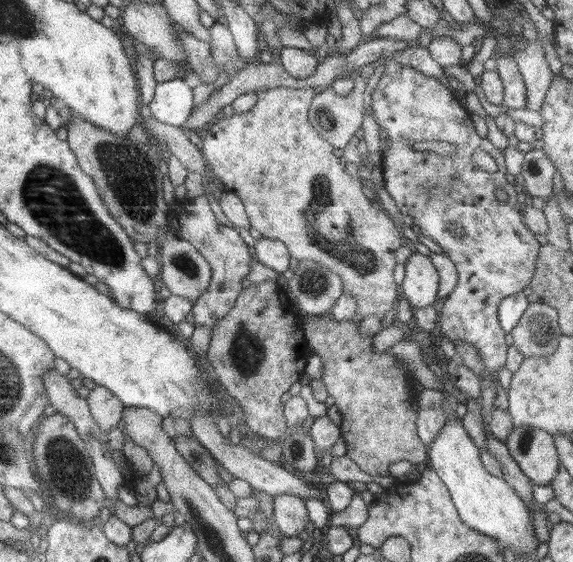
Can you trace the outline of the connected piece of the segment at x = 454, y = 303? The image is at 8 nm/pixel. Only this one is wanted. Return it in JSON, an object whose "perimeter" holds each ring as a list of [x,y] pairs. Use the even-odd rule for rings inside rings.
{"perimeter":[[[387,59],[385,72],[381,75],[371,96],[371,108],[376,121],[389,136],[389,146],[387,146],[389,150],[382,156],[385,190],[393,198],[403,216],[410,216],[414,225],[421,229],[421,233],[439,244],[456,266],[459,274],[456,288],[444,299],[445,302],[442,302],[442,308],[440,308],[439,338],[445,336],[451,342],[464,340],[471,343],[479,353],[482,366],[486,370],[486,376],[481,378],[482,396],[479,399],[485,418],[483,430],[485,430],[485,442],[487,442],[486,450],[500,462],[503,478],[526,504],[533,519],[534,510],[531,507],[534,499],[531,488],[533,482],[523,474],[517,462],[513,460],[506,444],[493,437],[488,428],[489,416],[495,410],[496,388],[494,384],[497,382],[499,368],[505,366],[508,348],[508,344],[505,343],[506,332],[501,328],[498,319],[499,303],[503,298],[530,287],[535,261],[540,251],[536,236],[525,227],[521,220],[521,214],[519,214],[521,205],[517,202],[518,194],[514,186],[506,180],[505,175],[508,171],[504,162],[504,152],[495,148],[489,139],[483,139],[477,135],[473,121],[471,121],[471,113],[459,105],[459,101],[455,99],[451,91],[437,78],[429,77],[407,66],[401,66],[396,60]],[[437,140],[450,142],[455,146],[455,152],[451,153],[451,156],[443,156],[425,150],[425,145]],[[475,150],[485,151],[489,157],[493,157],[497,163],[497,172],[486,172],[476,166],[471,158]],[[497,189],[503,189],[509,195],[509,199],[499,202],[495,196]],[[451,224],[461,226],[465,230],[465,235],[459,239],[453,237],[449,233]]]}

